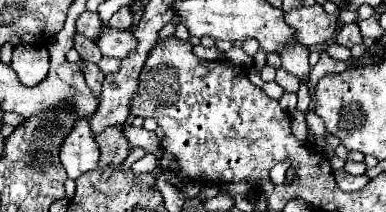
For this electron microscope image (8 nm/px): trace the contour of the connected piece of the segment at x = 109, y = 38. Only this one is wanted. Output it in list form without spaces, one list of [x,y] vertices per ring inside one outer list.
[[[104,25],[102,35],[96,41],[96,45],[100,47],[102,55],[124,59],[124,57],[128,57],[130,51],[136,49],[136,39],[134,39],[132,31],[120,31],[120,29],[112,29],[112,27]]]

